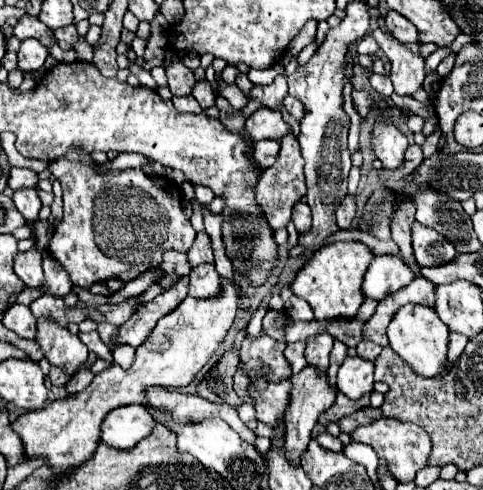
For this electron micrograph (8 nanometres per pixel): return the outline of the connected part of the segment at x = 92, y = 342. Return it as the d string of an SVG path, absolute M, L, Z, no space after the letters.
M90 332L90 334L78 334L80 336L80 340L92 350L92 352L96 352L102 360L106 360L106 362L114 362L114 358L112 358L112 352L110 352L110 348L100 340L100 336L98 336L98 332Z

